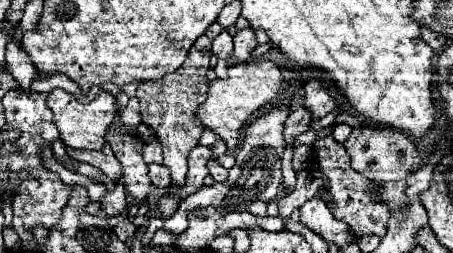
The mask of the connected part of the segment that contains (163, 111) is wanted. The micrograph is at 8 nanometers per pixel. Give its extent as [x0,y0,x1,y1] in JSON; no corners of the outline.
[137,67,207,187]

